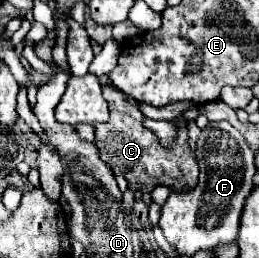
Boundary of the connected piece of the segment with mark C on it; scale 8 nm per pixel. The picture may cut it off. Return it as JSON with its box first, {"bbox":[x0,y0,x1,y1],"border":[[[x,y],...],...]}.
{"bbox":[95,87,199,193],"border":[[[103,87],[103,97],[109,103],[109,121],[95,125],[95,145],[99,149],[101,159],[111,167],[115,175],[123,175],[129,183],[131,191],[151,193],[157,185],[167,185],[171,191],[189,191],[197,185],[199,167],[197,161],[187,147],[187,127],[181,125],[175,147],[165,149],[159,145],[159,139],[143,127],[143,115],[137,109],[137,103],[113,87]]]}

